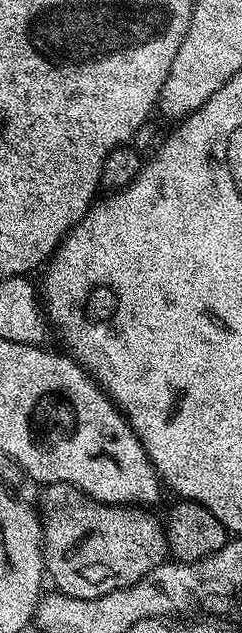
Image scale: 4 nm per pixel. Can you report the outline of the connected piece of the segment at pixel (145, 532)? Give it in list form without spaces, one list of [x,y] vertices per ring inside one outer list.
[[[47,485],[41,492],[42,505],[40,504],[40,516],[42,518],[42,536],[44,538],[45,572],[48,574],[49,580],[54,580],[53,588],[57,592],[65,593],[67,597],[75,597],[76,599],[96,599],[100,595],[108,595],[117,589],[126,589],[132,583],[144,579],[144,575],[148,575],[148,571],[152,571],[156,566],[163,564],[167,560],[168,546],[166,543],[166,530],[163,522],[158,522],[150,514],[153,512],[147,511],[142,507],[105,505],[70,485]]]

